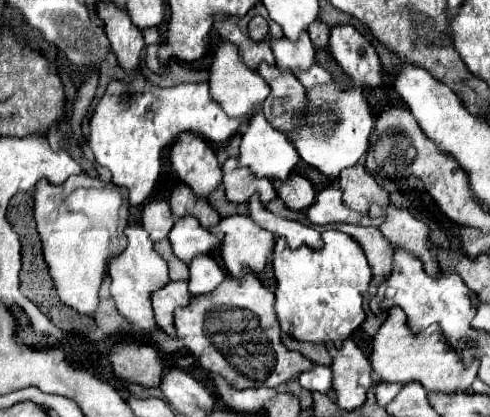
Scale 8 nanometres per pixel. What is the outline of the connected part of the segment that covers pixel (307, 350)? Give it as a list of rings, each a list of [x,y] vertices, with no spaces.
[[[283,333],[283,343],[287,349],[291,351],[299,351],[303,357],[307,357],[311,363],[315,365],[331,365],[333,359],[329,355],[329,351],[325,349],[325,345],[319,345],[319,343],[303,343],[303,341],[295,341],[293,337],[287,337]]]

